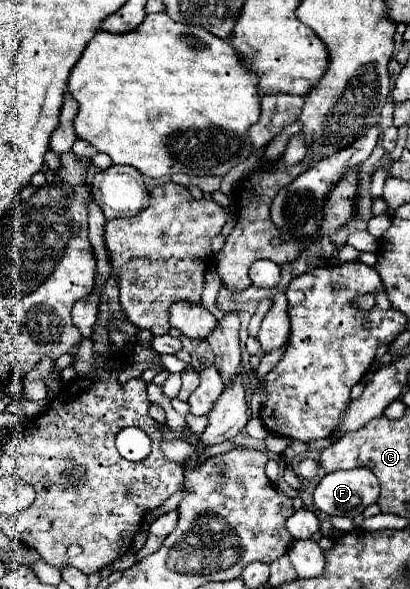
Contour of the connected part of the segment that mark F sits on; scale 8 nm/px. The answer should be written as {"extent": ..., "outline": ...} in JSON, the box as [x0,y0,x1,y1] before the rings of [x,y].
{"extent":[314,467,380,517],"outline":[[[354,467],[348,471],[332,471],[328,473],[314,491],[314,505],[328,513],[328,515],[344,515],[344,517],[356,517],[360,515],[368,505],[376,503],[380,493],[380,483],[376,475],[368,467]]]}

